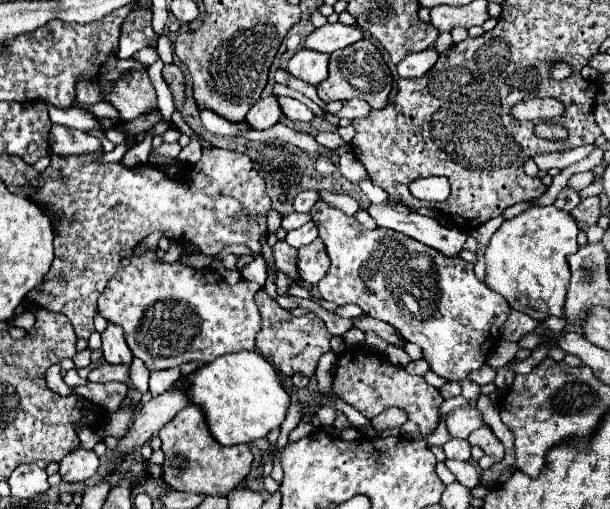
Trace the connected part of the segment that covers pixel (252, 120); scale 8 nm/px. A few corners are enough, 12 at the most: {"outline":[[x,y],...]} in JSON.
{"outline":[[275,96],[261,98],[247,114],[253,130],[279,122]]}

